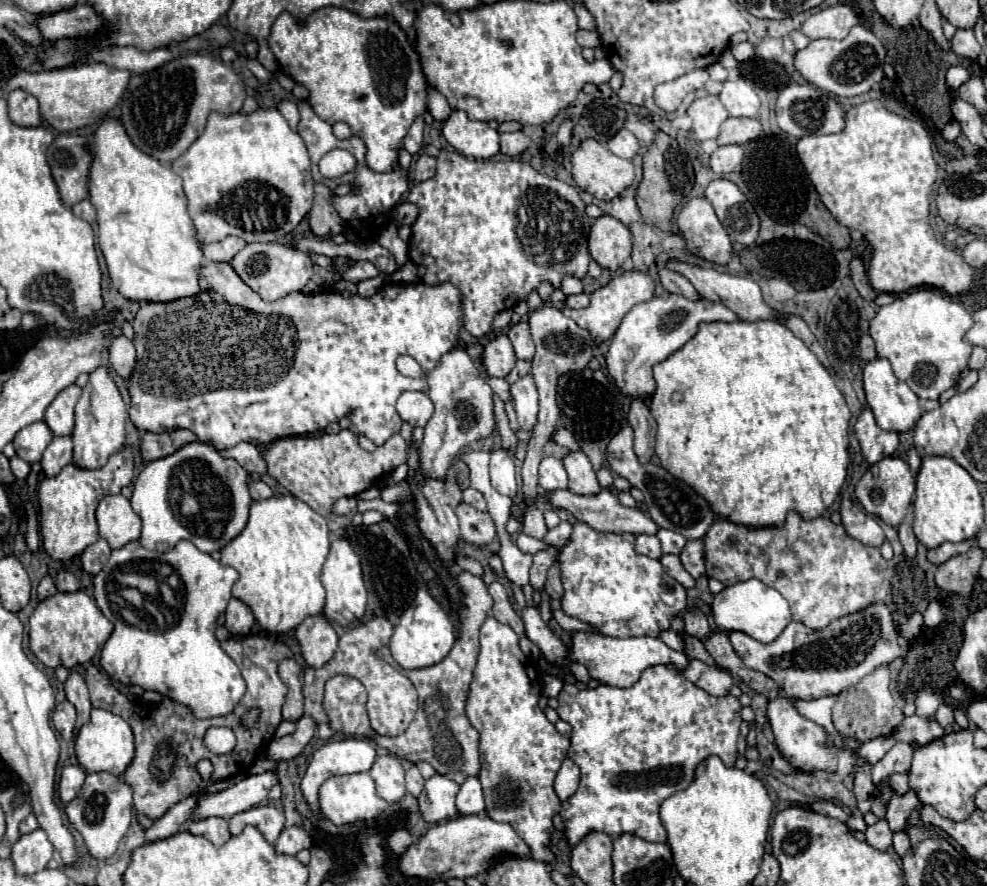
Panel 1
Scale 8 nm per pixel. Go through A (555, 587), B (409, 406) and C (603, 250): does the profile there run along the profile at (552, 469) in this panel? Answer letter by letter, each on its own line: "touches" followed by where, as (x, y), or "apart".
A: apart
B: apart
C: apart

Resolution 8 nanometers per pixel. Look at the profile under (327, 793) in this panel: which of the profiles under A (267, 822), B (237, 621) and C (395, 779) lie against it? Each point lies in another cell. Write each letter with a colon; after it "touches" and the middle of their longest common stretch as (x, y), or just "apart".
A: apart
B: apart
C: touches (376, 788)

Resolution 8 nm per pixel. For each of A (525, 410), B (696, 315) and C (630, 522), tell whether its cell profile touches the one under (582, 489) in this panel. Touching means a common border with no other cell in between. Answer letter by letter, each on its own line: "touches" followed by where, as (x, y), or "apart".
A: apart
B: apart
C: touches (583, 495)

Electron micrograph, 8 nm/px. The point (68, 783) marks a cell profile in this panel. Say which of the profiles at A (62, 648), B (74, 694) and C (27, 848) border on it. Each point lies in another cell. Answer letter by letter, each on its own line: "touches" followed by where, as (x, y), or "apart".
A: apart
B: apart
C: apart

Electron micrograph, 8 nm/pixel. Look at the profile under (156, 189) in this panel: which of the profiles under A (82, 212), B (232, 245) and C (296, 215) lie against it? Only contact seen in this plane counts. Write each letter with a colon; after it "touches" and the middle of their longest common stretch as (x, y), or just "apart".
A: touches (95, 210)
B: touches (203, 255)
C: touches (186, 206)

